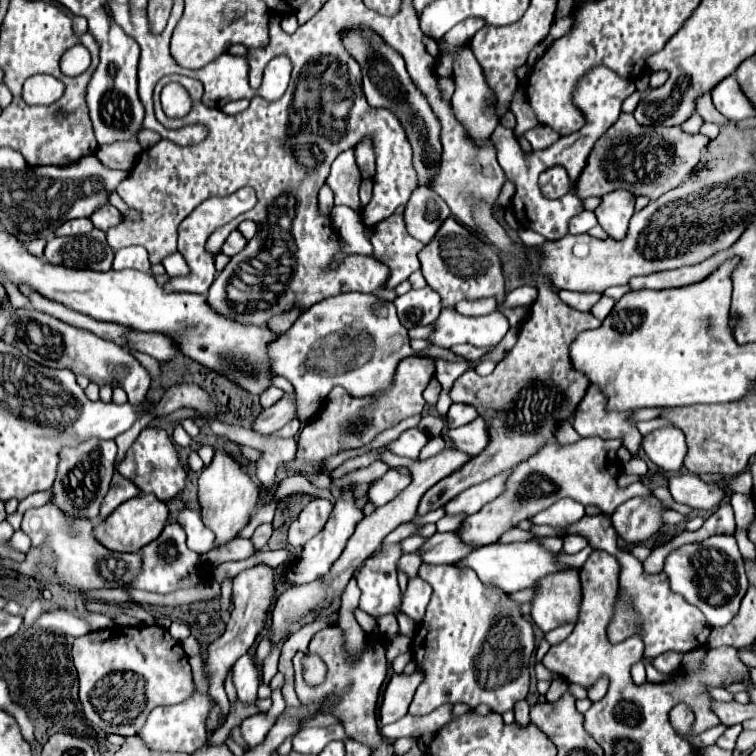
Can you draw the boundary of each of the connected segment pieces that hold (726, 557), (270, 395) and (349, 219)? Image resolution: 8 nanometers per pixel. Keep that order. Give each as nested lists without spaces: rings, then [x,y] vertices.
[[[711,535],[703,541],[681,545],[667,555],[663,571],[669,579],[671,591],[693,603],[711,627],[723,627],[737,615],[749,585],[745,561],[739,553],[735,535]]]
[[[269,387],[269,389],[265,389],[265,391],[261,393],[261,405],[263,405],[263,407],[271,407],[271,405],[275,405],[283,395],[285,395],[285,393],[283,393],[281,389]]]
[[[333,207],[331,209],[331,223],[333,223],[333,229],[339,233],[339,237],[343,239],[343,243],[345,243],[345,251],[341,253],[341,255],[345,255],[345,253],[361,253],[361,255],[371,255],[373,253],[373,247],[371,247],[371,243],[365,239],[365,235],[363,235],[363,221],[361,221],[361,215],[357,215],[355,211],[349,211],[349,207]]]

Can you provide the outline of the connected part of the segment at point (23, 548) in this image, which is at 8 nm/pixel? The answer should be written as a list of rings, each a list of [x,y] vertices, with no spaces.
[[[15,531],[13,537],[7,541],[7,545],[17,553],[27,553],[29,551],[29,537],[23,531]]]

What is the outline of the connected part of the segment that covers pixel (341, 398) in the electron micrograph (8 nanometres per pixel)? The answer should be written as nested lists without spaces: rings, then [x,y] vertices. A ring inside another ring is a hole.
[[[407,357],[403,359],[401,367],[397,367],[397,379],[395,385],[389,387],[389,391],[385,391],[385,395],[377,395],[377,397],[369,397],[369,399],[357,399],[351,397],[343,387],[335,387],[325,401],[323,413],[319,413],[319,417],[315,421],[309,421],[305,425],[305,429],[299,435],[299,459],[289,463],[287,471],[277,471],[277,485],[289,477],[289,471],[301,471],[301,473],[319,473],[317,471],[317,463],[323,457],[335,455],[343,449],[351,449],[351,447],[363,447],[369,445],[381,431],[401,423],[407,417],[419,415],[425,407],[425,401],[421,397],[423,389],[427,387],[427,383],[431,381],[435,373],[435,363],[433,359],[423,359],[423,357]],[[303,461],[311,461],[313,467],[305,465]]]

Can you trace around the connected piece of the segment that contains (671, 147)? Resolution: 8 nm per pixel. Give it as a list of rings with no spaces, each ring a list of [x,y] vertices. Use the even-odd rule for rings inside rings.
[[[653,127],[653,135],[603,135],[599,143],[593,147],[589,155],[589,163],[581,173],[575,191],[585,197],[603,197],[615,189],[627,189],[633,195],[645,195],[651,201],[659,199],[663,193],[679,187],[683,179],[691,173],[695,163],[699,161],[701,149],[707,145],[707,137],[703,135],[687,135],[679,127]]]

